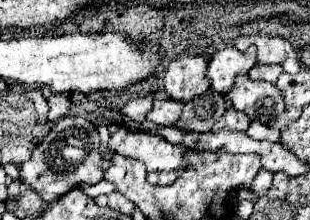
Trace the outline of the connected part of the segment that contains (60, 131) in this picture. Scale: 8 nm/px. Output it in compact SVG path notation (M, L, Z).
M68 117L68 123L56 121L48 137L44 137L44 141L34 149L32 157L20 165L22 181L32 185L34 191L38 191L42 199L48 203L60 199L78 183L94 185L102 181L104 179L102 173L104 173L104 165L100 153L100 137L96 127L88 123L84 117Z

